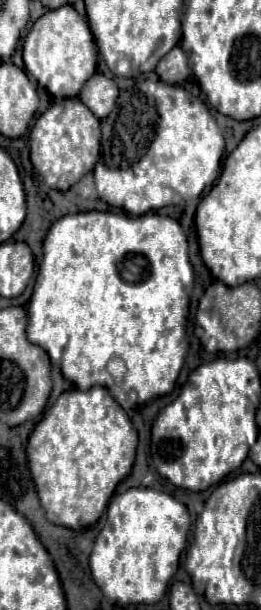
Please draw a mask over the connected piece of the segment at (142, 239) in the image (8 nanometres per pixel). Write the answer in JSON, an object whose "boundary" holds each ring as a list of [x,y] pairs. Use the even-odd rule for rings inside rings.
{"boundary":[[[77,212],[77,214],[67,214],[59,218],[57,222],[51,224],[45,240],[43,240],[43,262],[39,266],[39,274],[33,286],[33,296],[27,306],[27,316],[29,316],[29,326],[27,326],[27,336],[33,344],[41,346],[51,362],[61,368],[63,376],[73,382],[79,390],[89,390],[93,386],[103,386],[111,392],[111,396],[125,408],[131,410],[135,406],[145,404],[151,398],[163,396],[173,390],[175,380],[181,372],[181,366],[185,362],[185,356],[189,348],[186,336],[186,322],[189,312],[189,296],[193,287],[194,274],[193,268],[188,256],[188,244],[181,226],[177,220],[169,216],[159,216],[155,212],[143,214],[140,216],[131,216],[131,214],[115,212]],[[111,358],[121,358],[127,366],[127,374],[123,376],[121,384],[113,380],[113,376],[107,372],[107,362]]]}

